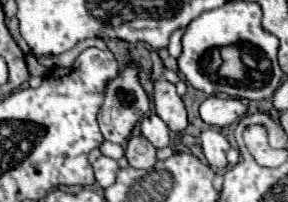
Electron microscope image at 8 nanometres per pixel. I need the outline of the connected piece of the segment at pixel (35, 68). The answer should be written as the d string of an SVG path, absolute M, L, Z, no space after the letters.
M26 55L26 63L28 63L28 71L30 71L31 76L46 77L49 74L49 69L42 67L34 55Z

